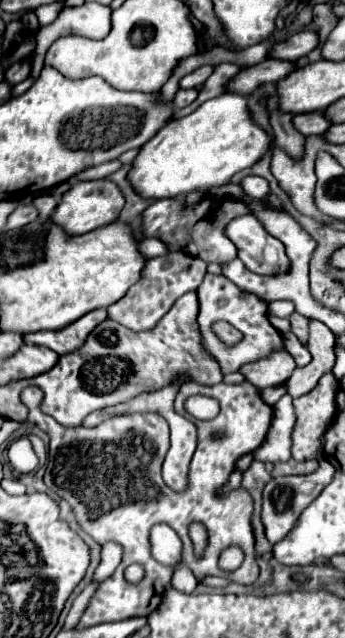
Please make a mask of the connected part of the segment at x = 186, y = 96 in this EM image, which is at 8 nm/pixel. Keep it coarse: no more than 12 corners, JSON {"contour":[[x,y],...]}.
{"contour":[[197,88],[179,90],[175,108],[185,108],[197,98]]}

